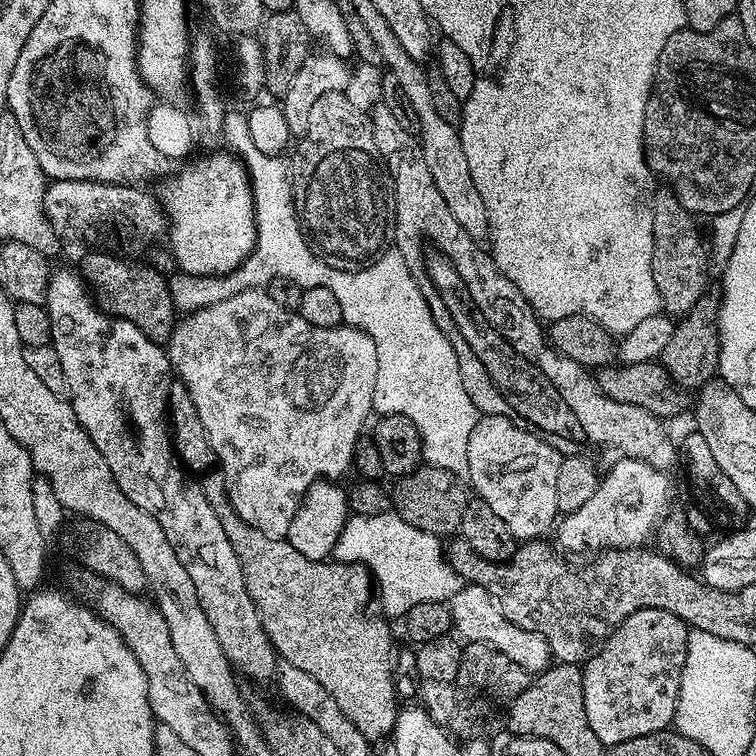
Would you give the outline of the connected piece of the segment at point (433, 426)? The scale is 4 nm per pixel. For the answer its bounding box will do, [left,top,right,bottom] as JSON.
[169,111,478,478]

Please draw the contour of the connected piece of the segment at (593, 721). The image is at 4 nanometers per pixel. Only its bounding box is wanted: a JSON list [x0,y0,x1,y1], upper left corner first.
[582,610,690,746]

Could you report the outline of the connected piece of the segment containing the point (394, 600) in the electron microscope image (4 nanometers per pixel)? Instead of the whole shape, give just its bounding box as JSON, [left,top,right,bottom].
[332,510,462,618]

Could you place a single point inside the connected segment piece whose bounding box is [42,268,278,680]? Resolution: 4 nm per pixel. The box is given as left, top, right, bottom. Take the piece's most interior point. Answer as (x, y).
(118, 380)

